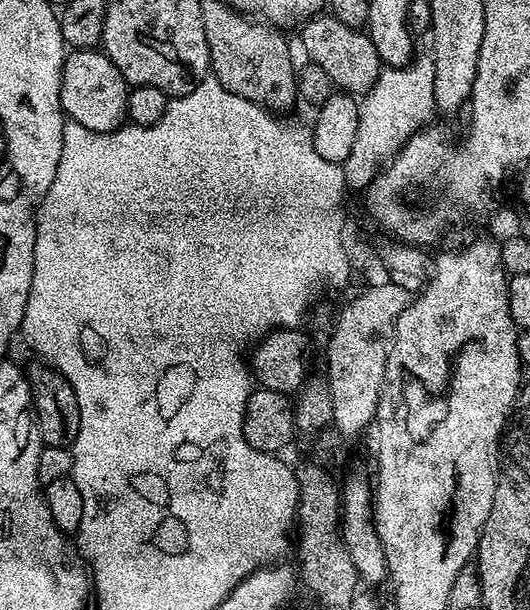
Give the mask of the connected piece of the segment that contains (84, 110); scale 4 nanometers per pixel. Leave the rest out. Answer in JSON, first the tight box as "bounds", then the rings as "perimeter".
{"bounds":[59,50,128,132],"perimeter":[[[75,50],[63,61],[59,97],[63,115],[72,124],[80,124],[85,130],[94,132],[115,132],[124,127],[128,91],[127,81],[102,50]]]}

